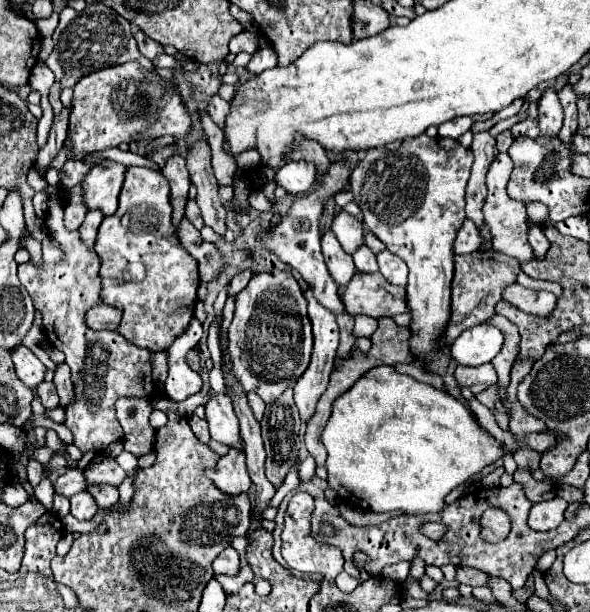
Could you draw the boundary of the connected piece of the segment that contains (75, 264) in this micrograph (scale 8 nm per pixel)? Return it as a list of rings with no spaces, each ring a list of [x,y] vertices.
[[[57,181],[55,185],[47,183],[43,191],[47,193],[45,229],[65,257],[59,263],[23,263],[17,267],[17,275],[21,285],[31,295],[35,311],[43,317],[47,341],[55,349],[65,353],[65,363],[71,367],[77,403],[65,409],[65,425],[71,429],[75,445],[83,453],[89,449],[103,453],[103,449],[111,441],[123,439],[123,429],[115,417],[115,401],[121,397],[155,397],[155,383],[151,377],[151,353],[147,349],[131,345],[115,331],[93,331],[85,325],[85,311],[101,303],[99,257],[91,247],[81,241],[79,231],[67,231],[63,227],[63,207],[67,205],[67,201],[63,199],[61,181]]]

